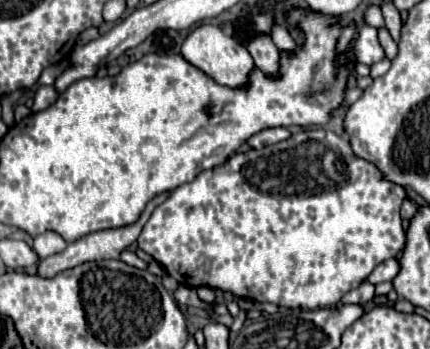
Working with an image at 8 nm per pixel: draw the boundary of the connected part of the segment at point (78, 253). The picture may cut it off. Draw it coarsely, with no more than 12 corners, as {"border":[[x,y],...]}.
{"border":[[169,193],[147,203],[139,221],[103,229],[41,259],[37,275],[55,277],[87,261],[117,259]]}

